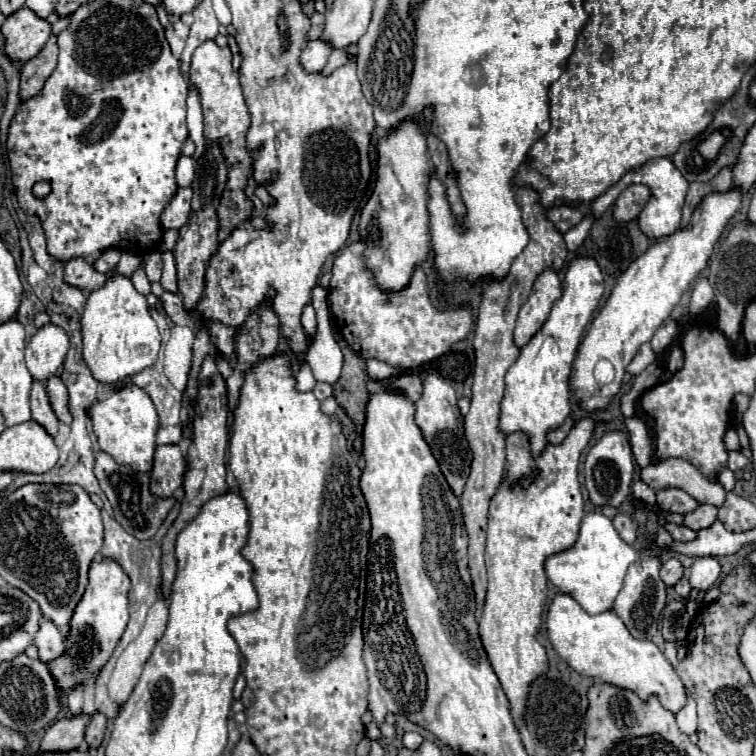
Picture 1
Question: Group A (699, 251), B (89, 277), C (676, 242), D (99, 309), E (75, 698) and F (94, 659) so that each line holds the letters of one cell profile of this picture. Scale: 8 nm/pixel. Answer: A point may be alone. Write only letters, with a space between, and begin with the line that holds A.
A C
B
D
E
F

